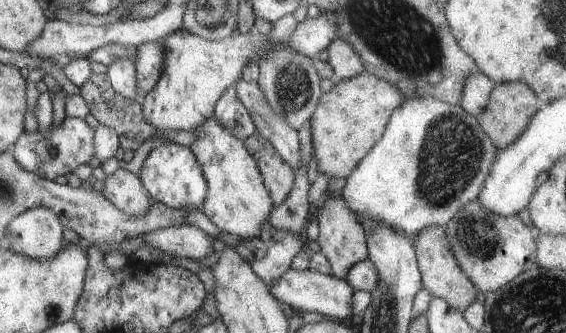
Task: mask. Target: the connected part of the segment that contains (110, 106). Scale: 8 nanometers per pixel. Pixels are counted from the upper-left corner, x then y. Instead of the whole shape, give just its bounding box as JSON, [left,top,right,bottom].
[79,73,154,151]

